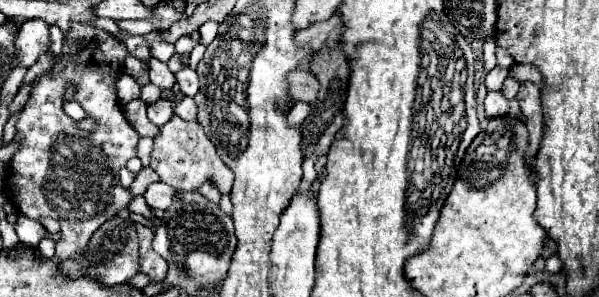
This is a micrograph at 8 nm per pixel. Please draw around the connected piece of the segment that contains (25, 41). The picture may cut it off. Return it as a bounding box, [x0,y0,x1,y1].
[16,19,50,67]

